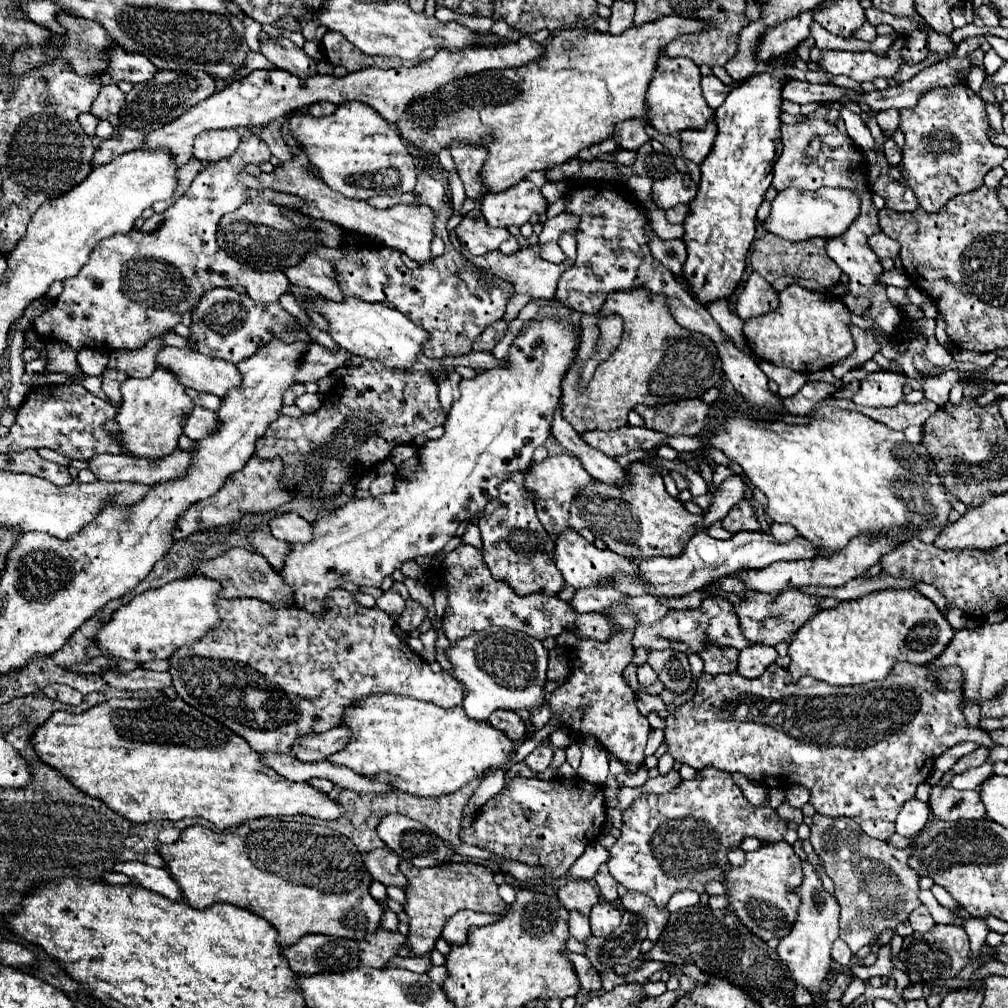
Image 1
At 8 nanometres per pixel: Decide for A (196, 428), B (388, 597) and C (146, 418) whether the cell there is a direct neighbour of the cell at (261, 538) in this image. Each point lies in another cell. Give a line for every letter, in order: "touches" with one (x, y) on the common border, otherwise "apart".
A: apart
B: apart
C: apart

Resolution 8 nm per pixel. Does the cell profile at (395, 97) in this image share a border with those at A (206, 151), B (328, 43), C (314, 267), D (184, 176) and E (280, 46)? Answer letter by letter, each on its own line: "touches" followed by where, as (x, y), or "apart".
A: touches (210, 130)
B: touches (360, 69)
C: apart
D: touches (185, 163)
E: touches (294, 74)

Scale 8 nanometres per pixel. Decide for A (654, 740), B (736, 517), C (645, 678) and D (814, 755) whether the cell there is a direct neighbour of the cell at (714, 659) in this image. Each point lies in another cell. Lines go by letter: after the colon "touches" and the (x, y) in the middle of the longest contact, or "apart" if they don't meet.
A: apart
B: apart
C: apart
D: touches (719, 673)

